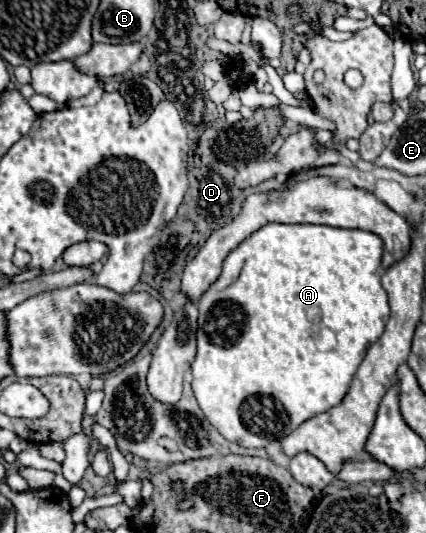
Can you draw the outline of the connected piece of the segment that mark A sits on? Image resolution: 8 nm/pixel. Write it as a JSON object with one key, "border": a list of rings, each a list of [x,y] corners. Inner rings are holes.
{"border":[[[266,224],[264,228],[256,230],[248,240],[244,240],[236,250],[232,250],[222,266],[220,278],[204,292],[198,302],[198,354],[192,362],[192,390],[194,396],[208,416],[210,424],[230,442],[236,442],[246,448],[264,448],[272,440],[282,440],[290,432],[294,432],[302,422],[314,418],[316,414],[328,412],[330,408],[338,406],[346,396],[352,376],[356,374],[358,366],[364,359],[364,352],[370,344],[374,344],[390,316],[388,296],[380,282],[380,260],[382,260],[382,240],[374,232],[364,230],[346,230],[346,228],[332,228],[322,224]]]}

